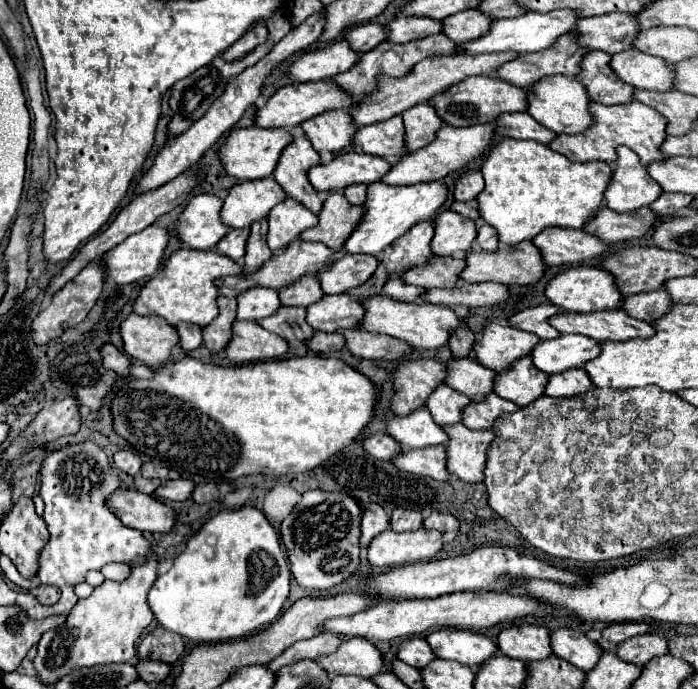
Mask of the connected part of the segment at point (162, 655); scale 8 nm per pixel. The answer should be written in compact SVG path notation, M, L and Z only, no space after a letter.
M157 625L141 643L137 649L139 659L151 659L151 661L163 661L163 663L175 663L183 655L183 639L181 635L173 635L165 631L161 625Z

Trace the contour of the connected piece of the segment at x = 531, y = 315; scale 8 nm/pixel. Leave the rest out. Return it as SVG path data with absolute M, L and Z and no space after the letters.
M551 303L531 307L531 309L525 309L525 311L517 313L517 315L513 315L511 325L521 329L521 331L535 333L541 339L555 339L561 333L549 325L549 317L553 317L557 313L561 313L561 309L557 305L551 305Z

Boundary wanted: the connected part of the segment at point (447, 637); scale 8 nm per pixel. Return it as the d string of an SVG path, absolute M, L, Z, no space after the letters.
M439 629L427 637L427 643L437 657L459 661L471 669L481 667L499 651L489 637L463 629Z

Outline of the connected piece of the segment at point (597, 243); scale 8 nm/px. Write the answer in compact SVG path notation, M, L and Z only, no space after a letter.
M557 227L541 231L541 235L533 239L533 243L541 249L549 267L575 265L589 259L599 259L609 249L609 245L605 245L601 239L585 231L565 231Z

